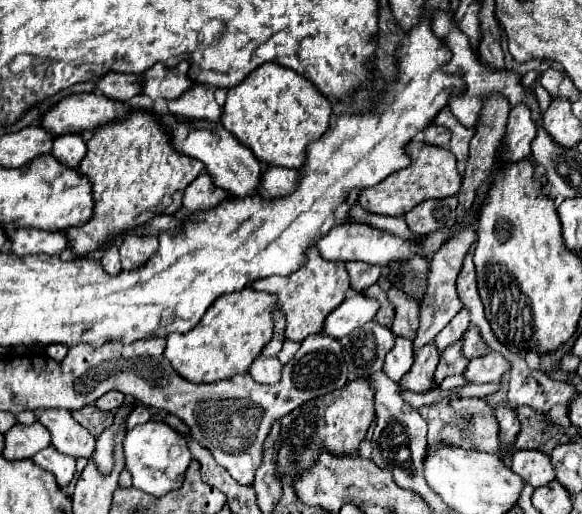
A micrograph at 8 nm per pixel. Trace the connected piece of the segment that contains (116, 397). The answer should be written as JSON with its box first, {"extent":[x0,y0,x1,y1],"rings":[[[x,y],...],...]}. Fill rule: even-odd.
{"extent":[95,390,125,410],"rings":[[[111,390],[111,392],[107,392],[107,394],[103,394],[97,402],[95,402],[95,406],[99,408],[99,410],[117,410],[121,404],[123,404],[123,400],[125,400],[125,396],[121,394],[121,392],[115,392],[115,390]]]}

